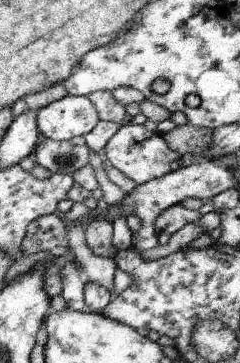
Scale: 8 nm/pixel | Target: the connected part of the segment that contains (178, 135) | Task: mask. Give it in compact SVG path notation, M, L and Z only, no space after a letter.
M185 124L178 127L174 126L171 131L167 131L165 135L162 135L162 139L165 141L166 147L169 147L169 150L179 157L185 153L189 153L193 157L197 155L201 157L201 153L205 153L209 149L212 131Z

